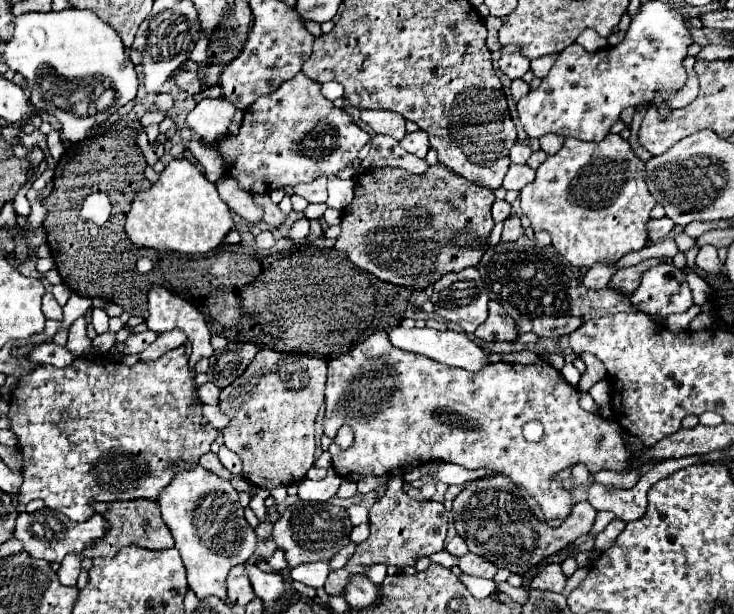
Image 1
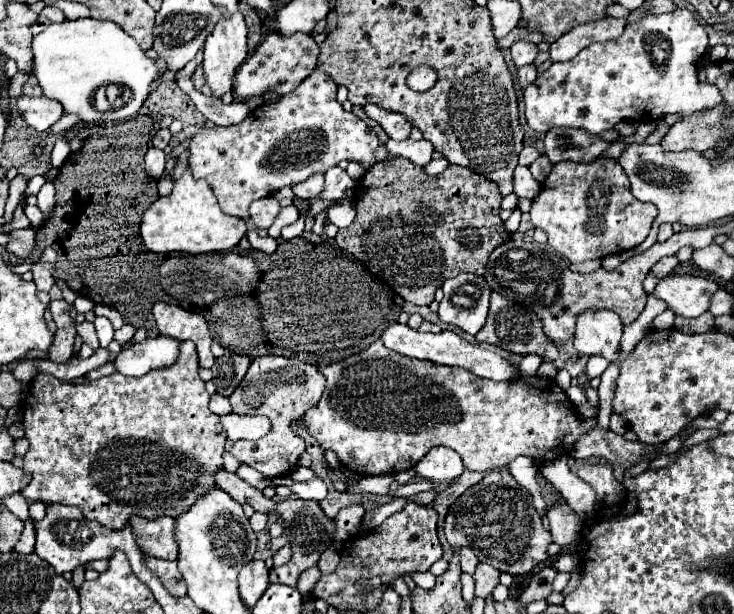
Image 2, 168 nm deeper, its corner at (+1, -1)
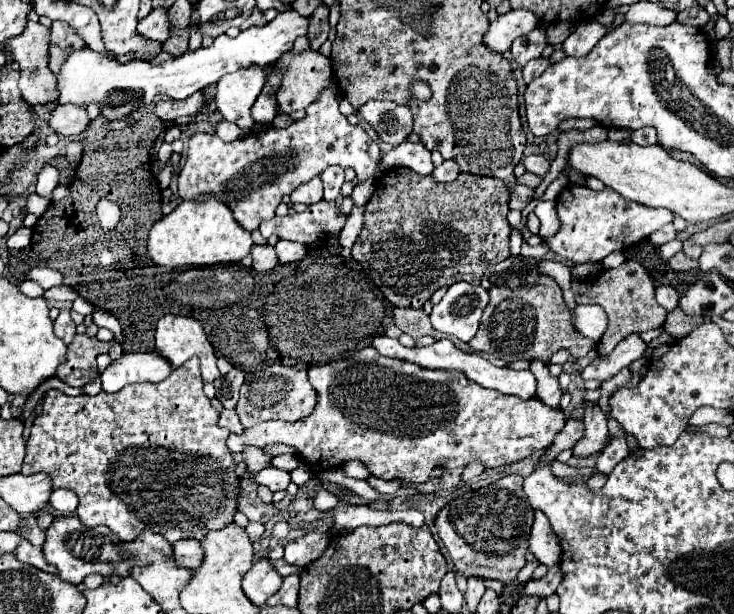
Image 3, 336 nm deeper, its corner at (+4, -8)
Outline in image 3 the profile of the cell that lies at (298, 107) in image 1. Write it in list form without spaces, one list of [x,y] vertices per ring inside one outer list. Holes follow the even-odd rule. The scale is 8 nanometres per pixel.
[[[337,88],[323,90],[321,98],[307,108],[307,116],[285,130],[269,126],[229,144],[215,134],[195,134],[189,140],[187,162],[179,174],[181,200],[213,196],[233,212],[245,230],[253,232],[263,220],[275,216],[285,194],[319,176],[331,164],[353,168],[359,180],[375,178],[381,150],[361,126],[351,126],[339,112],[335,92]]]

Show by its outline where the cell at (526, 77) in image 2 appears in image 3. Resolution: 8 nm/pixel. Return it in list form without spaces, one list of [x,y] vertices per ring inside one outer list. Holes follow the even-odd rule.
[[[535,58],[535,60],[529,60],[529,62],[523,66],[523,80],[525,80],[525,84],[529,84],[535,76],[543,74],[549,64],[551,64],[549,58]]]

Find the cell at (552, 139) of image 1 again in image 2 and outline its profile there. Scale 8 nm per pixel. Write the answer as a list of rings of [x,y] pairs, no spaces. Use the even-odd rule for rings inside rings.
[[[556,127],[550,129],[544,137],[544,149],[550,159],[550,163],[558,161],[592,161],[600,153],[608,149],[610,143],[606,143],[602,137],[588,137],[582,129],[570,129],[570,127]]]

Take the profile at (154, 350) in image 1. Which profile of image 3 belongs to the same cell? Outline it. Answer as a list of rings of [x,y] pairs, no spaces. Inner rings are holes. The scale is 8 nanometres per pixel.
[[[157,352],[143,354],[123,354],[119,360],[111,362],[101,374],[103,390],[117,392],[129,384],[137,382],[161,382],[173,372],[173,366]]]

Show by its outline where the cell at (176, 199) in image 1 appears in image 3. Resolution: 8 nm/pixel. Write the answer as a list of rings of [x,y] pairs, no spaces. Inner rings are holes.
[[[205,198],[203,202],[183,200],[171,214],[163,216],[149,232],[149,256],[159,266],[215,266],[215,264],[235,264],[241,262],[253,248],[251,234],[243,230],[231,210],[215,198]]]

